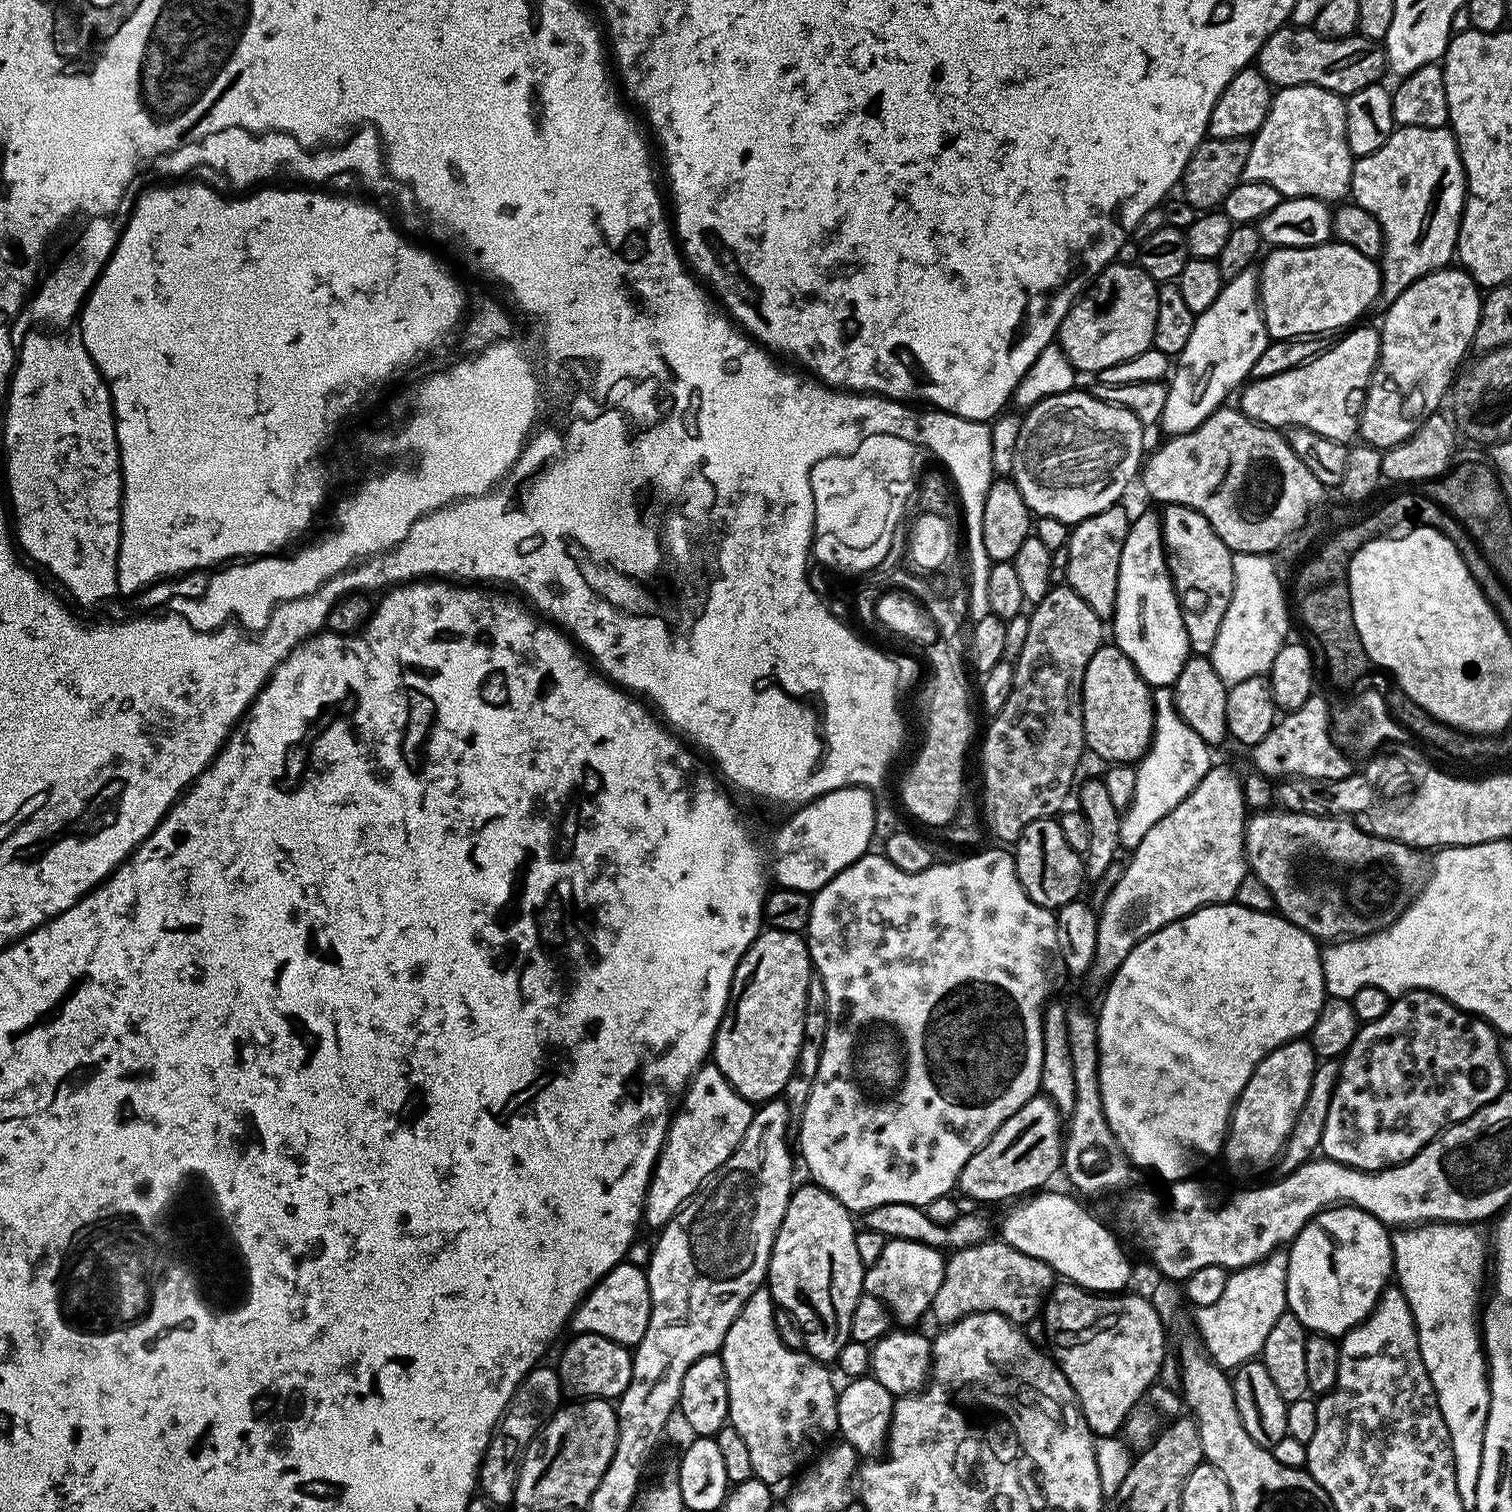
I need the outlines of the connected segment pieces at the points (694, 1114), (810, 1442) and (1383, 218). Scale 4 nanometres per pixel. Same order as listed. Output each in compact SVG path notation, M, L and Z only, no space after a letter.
M705 1062L692 1075L675 1109L664 1139L664 1149L656 1160L652 1180L644 1194L645 1225L659 1230L671 1222L689 1198L734 1154L752 1121L753 1101L742 1098L718 1070L715 1062Z
M766 1286L756 1288L754 1294L743 1304L742 1310L735 1316L734 1322L726 1332L726 1338L723 1339L723 1346L720 1351L723 1358L723 1366L727 1376L727 1398L728 1398L728 1417L731 1427L738 1430L742 1435L742 1440L749 1447L749 1455L752 1464L753 1475L769 1486L776 1486L776 1483L786 1479L792 1472L797 1473L808 1461L809 1458L821 1449L832 1434L837 1433L837 1395L838 1390L834 1386L832 1378L828 1371L829 1367L821 1364L811 1355L801 1349L790 1348L778 1337L776 1324L776 1303L772 1297L772 1292Z
M1397 127L1390 138L1374 154L1361 156L1352 165L1351 199L1362 210L1370 210L1382 226L1384 254L1380 266L1380 300L1385 305L1393 304L1418 278L1449 267L1456 256L1456 243L1460 233L1460 219L1464 213L1466 181L1456 136L1451 127L1423 128Z

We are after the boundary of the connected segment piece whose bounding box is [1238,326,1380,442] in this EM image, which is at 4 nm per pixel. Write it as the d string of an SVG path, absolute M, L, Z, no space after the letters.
M1360 327L1345 331L1341 344L1326 349L1321 356L1313 355L1297 368L1245 383L1238 392L1240 411L1255 424L1262 424L1265 428L1305 428L1331 440L1351 441L1358 432L1358 417L1364 403L1364 393L1376 370L1376 363L1380 360L1379 327Z

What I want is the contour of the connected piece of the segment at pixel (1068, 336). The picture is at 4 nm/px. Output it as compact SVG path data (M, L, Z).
M1113 262L1100 271L1099 276L1088 285L1086 291L1073 304L1072 309L1060 324L1058 343L1060 349L1070 358L1077 373L1099 374L1118 362L1126 362L1152 347L1154 338L1154 318L1158 318L1158 284L1136 264Z

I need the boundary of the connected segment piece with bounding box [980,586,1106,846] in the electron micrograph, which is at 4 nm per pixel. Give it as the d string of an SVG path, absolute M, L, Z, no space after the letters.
M1049 588L1046 598L1042 598L1031 611L1026 642L1014 660L1014 686L1010 690L1010 698L1006 698L1006 706L1002 706L1000 713L991 717L992 725L980 748L980 772L984 775L982 820L987 831L991 835L993 832L1004 846L1015 845L1030 822L1055 817L1067 805L1064 803L1068 800L1068 791L1072 783L1073 788L1077 783L1076 767L1080 759L1086 756L1082 706L1086 666L1090 666L1090 658L1094 658L1106 640L1105 621L1100 620L1098 614L1082 602L1082 598L1078 598L1073 588Z

